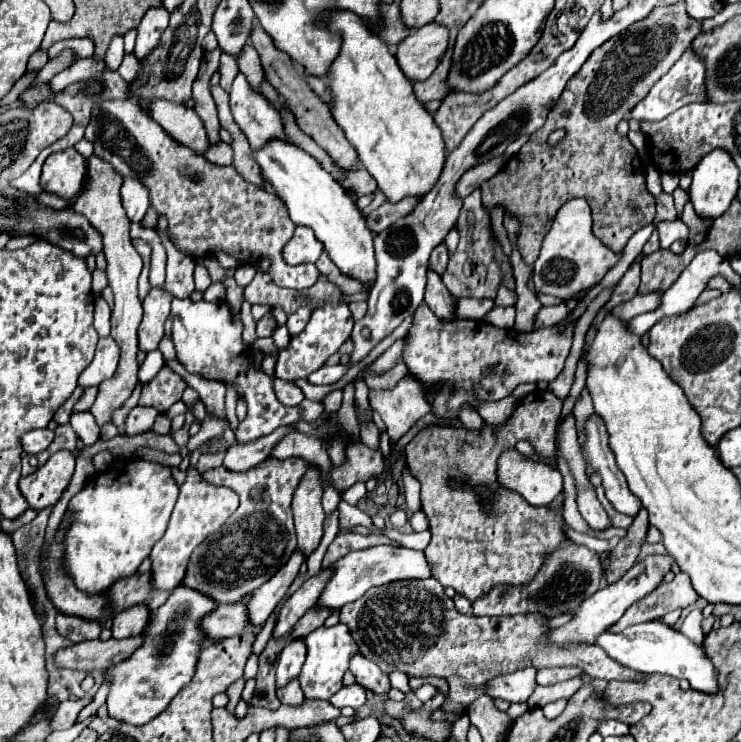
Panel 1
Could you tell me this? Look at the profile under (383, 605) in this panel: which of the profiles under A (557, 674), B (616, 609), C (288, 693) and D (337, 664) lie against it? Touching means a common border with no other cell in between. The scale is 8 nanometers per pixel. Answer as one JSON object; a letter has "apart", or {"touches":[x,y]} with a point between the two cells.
{"A":{"touches":[562,666]},"B":{"touches":[569,642]},"C":"apart","D":{"touches":[351,635]}}

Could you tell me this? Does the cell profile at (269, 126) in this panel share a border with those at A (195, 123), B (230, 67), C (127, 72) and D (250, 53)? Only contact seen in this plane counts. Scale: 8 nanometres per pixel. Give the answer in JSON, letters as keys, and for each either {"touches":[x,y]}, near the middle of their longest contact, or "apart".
{"A":"apart","B":{"touches":[232,82]},"C":"apart","D":{"touches":[249,81]}}

